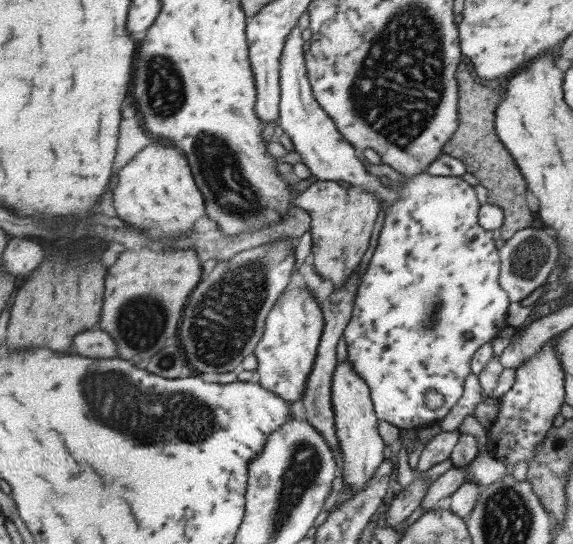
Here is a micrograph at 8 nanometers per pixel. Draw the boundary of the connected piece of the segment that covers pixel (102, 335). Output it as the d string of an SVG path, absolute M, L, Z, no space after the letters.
M99 327L79 332L73 344L73 350L77 350L81 356L105 359L119 357L117 341L111 333Z

